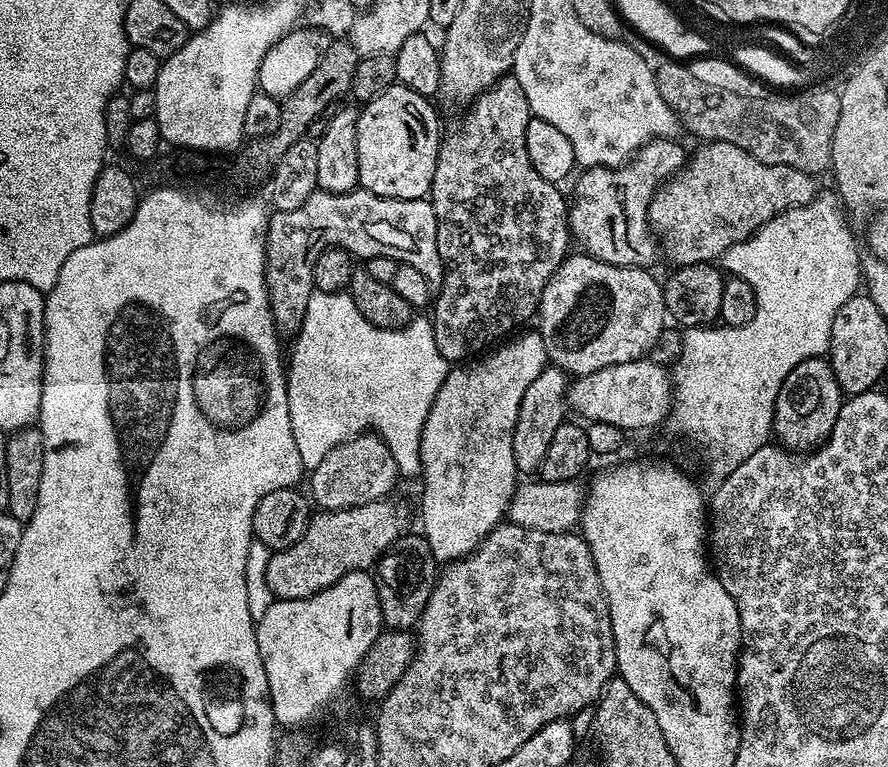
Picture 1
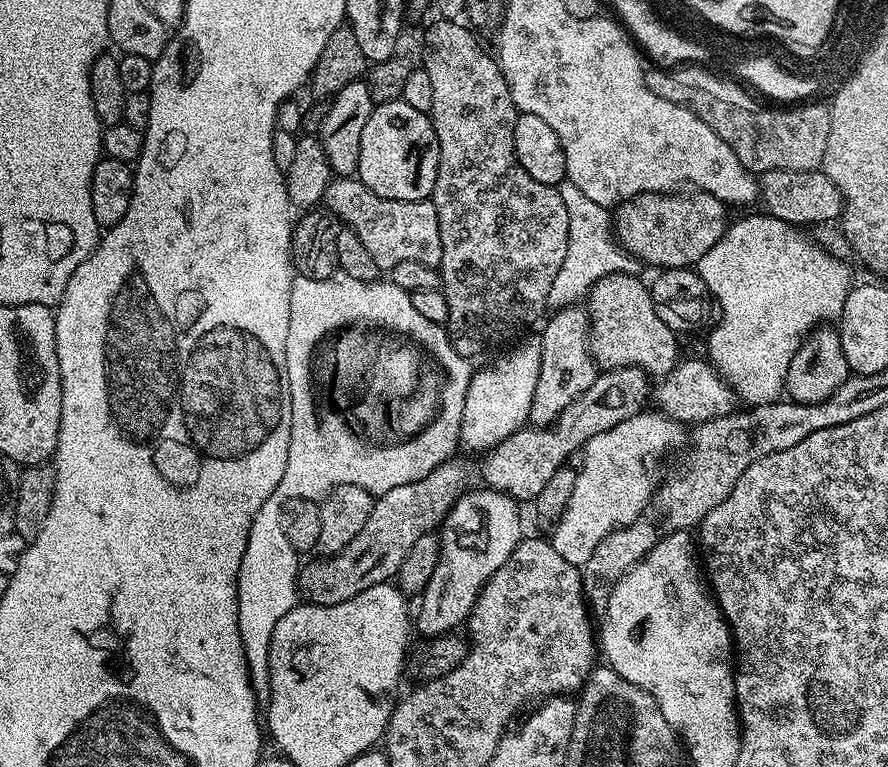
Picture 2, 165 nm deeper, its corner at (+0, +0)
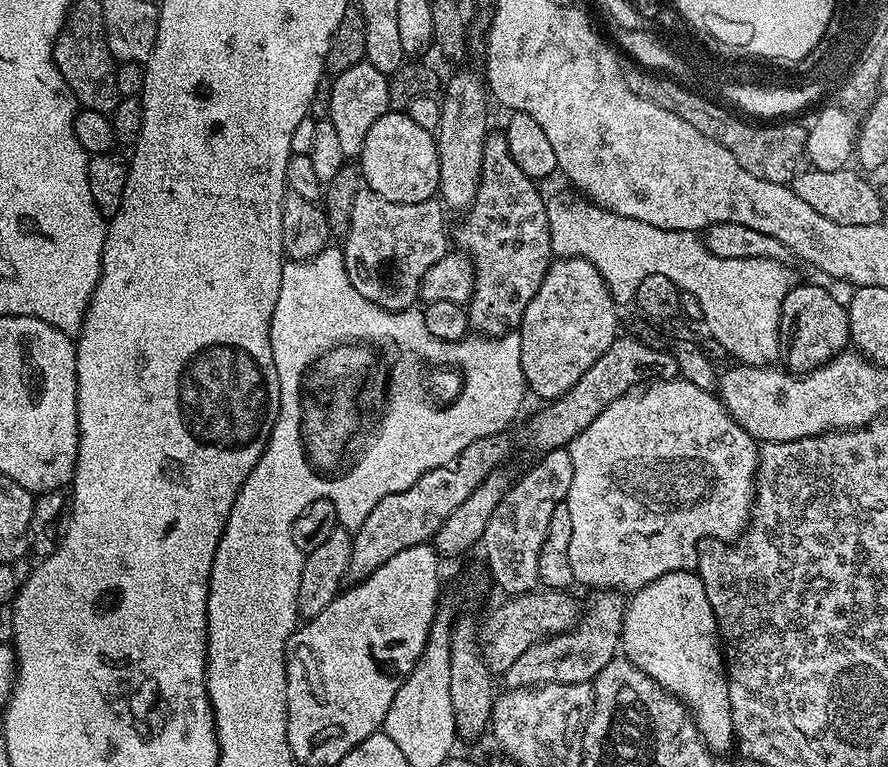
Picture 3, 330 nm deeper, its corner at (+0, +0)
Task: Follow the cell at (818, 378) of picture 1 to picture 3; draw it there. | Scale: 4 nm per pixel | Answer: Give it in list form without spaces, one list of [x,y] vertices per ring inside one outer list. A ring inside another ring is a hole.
[[[800,284],[789,288],[780,307],[780,342],[787,371],[803,374],[821,368],[850,344],[848,309],[820,284]]]

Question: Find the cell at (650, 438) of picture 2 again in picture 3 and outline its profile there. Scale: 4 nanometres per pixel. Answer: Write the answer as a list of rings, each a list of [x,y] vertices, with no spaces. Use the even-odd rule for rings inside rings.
[[[677,378],[674,380],[657,380],[639,390],[610,402],[578,438],[574,438],[567,450],[574,462],[574,478],[571,479],[567,506],[570,510],[570,570],[574,570],[577,585],[585,584],[591,590],[623,590],[631,594],[645,588],[650,582],[662,578],[662,574],[687,572],[696,568],[696,559],[701,540],[713,539],[735,542],[744,535],[752,518],[752,502],[756,499],[756,468],[760,464],[758,441],[724,409],[719,395],[694,386],[694,382]]]

